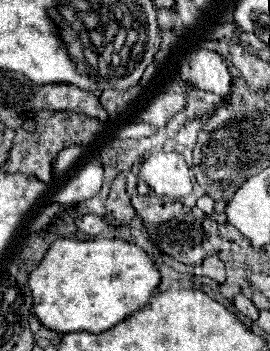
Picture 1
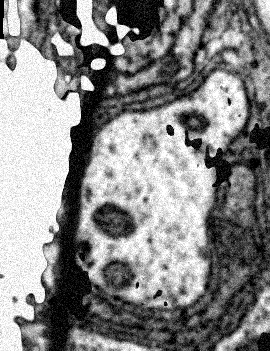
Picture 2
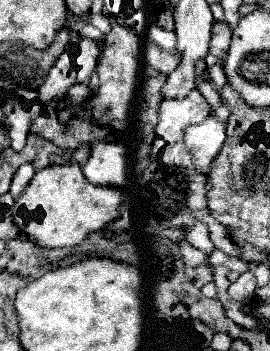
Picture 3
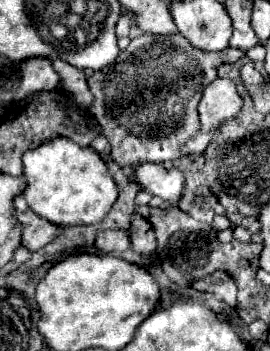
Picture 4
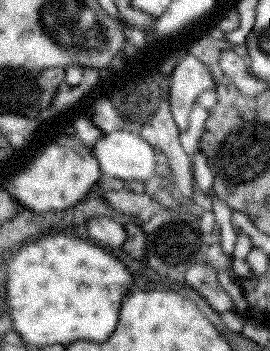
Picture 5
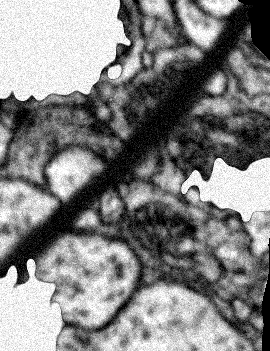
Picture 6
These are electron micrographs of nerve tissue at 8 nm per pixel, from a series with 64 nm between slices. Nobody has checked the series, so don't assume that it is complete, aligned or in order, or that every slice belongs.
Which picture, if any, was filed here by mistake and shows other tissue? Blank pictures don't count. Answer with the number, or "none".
2

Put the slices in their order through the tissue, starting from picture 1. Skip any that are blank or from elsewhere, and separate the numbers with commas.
1, 6, 4, 5, 3

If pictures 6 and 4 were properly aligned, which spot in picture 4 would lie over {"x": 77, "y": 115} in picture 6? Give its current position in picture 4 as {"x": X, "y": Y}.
{"x": 63, "y": 103}

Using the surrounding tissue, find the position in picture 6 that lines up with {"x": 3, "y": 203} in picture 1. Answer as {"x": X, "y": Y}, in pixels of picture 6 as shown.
{"x": 6, "y": 206}

